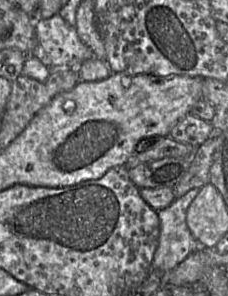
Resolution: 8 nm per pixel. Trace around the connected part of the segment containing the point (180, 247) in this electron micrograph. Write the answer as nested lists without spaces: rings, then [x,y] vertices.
[[[194,188],[158,211],[160,236],[155,251],[152,270],[168,273],[174,270],[201,245],[194,238],[187,224],[187,211],[201,188]]]

